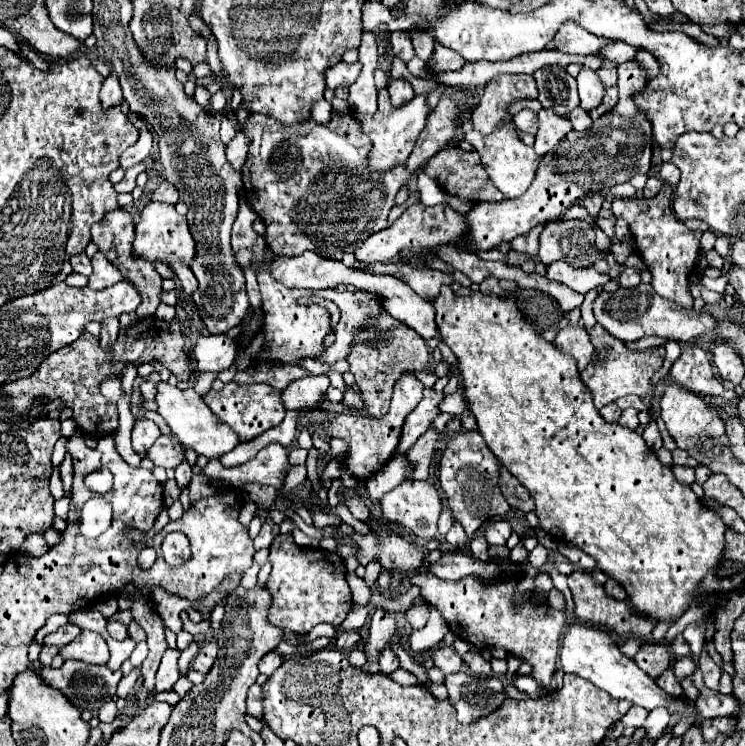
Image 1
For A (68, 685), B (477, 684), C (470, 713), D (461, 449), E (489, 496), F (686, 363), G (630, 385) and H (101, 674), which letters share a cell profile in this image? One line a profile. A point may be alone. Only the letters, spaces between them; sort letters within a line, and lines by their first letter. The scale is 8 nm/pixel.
A H
B C
D E
F
G

